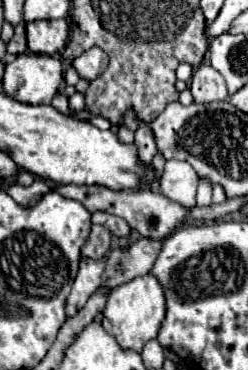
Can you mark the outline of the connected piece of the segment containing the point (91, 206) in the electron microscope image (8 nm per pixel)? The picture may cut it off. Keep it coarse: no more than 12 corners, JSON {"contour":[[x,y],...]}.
{"contour":[[59,186],[89,212],[123,218],[145,238],[163,240],[189,210],[151,190]]}

